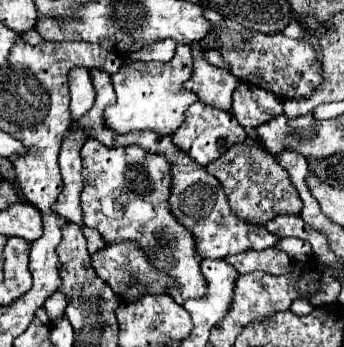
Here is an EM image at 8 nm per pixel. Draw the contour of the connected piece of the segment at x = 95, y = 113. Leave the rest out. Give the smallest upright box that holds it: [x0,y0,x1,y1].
[78,70,280,260]

